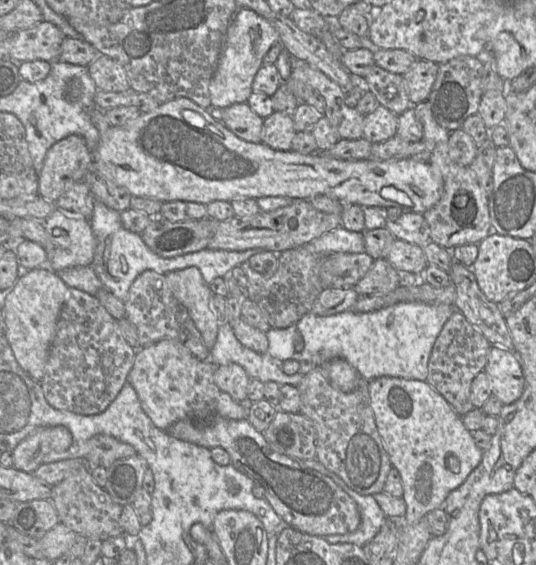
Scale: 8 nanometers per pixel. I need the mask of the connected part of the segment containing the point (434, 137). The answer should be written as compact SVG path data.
M424 101L412 107L423 126L422 141L431 152L428 163L440 170L444 182L440 200L423 213L430 228L430 239L448 250L467 244L479 244L490 235L492 230L488 206L489 196L469 167L460 166L451 160L448 149L450 132L435 121L428 102Z

